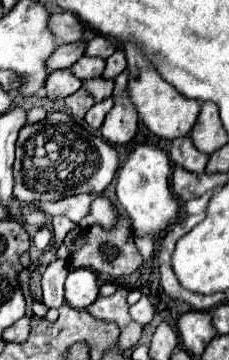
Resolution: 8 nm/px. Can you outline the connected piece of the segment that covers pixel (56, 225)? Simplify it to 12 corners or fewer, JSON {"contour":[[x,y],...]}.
{"contour":[[65,216],[52,220],[56,245],[61,245],[68,232],[78,227]]}

